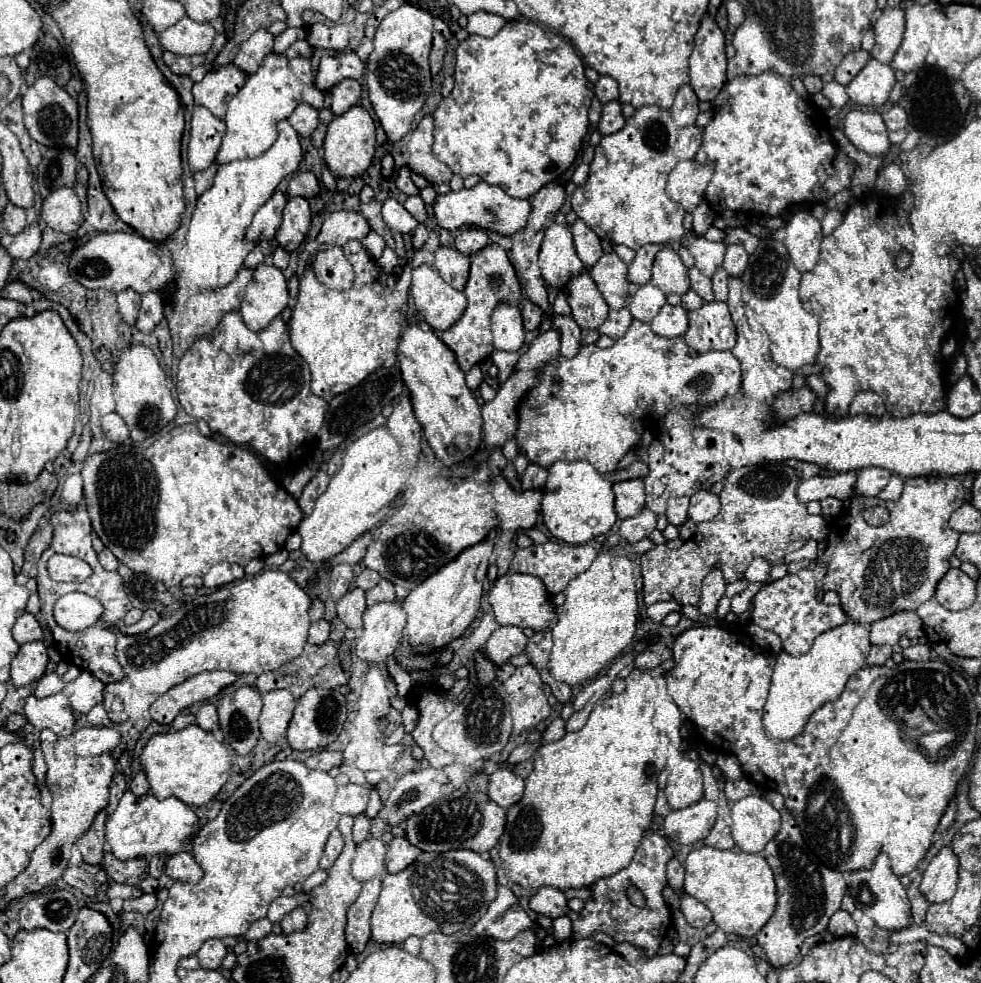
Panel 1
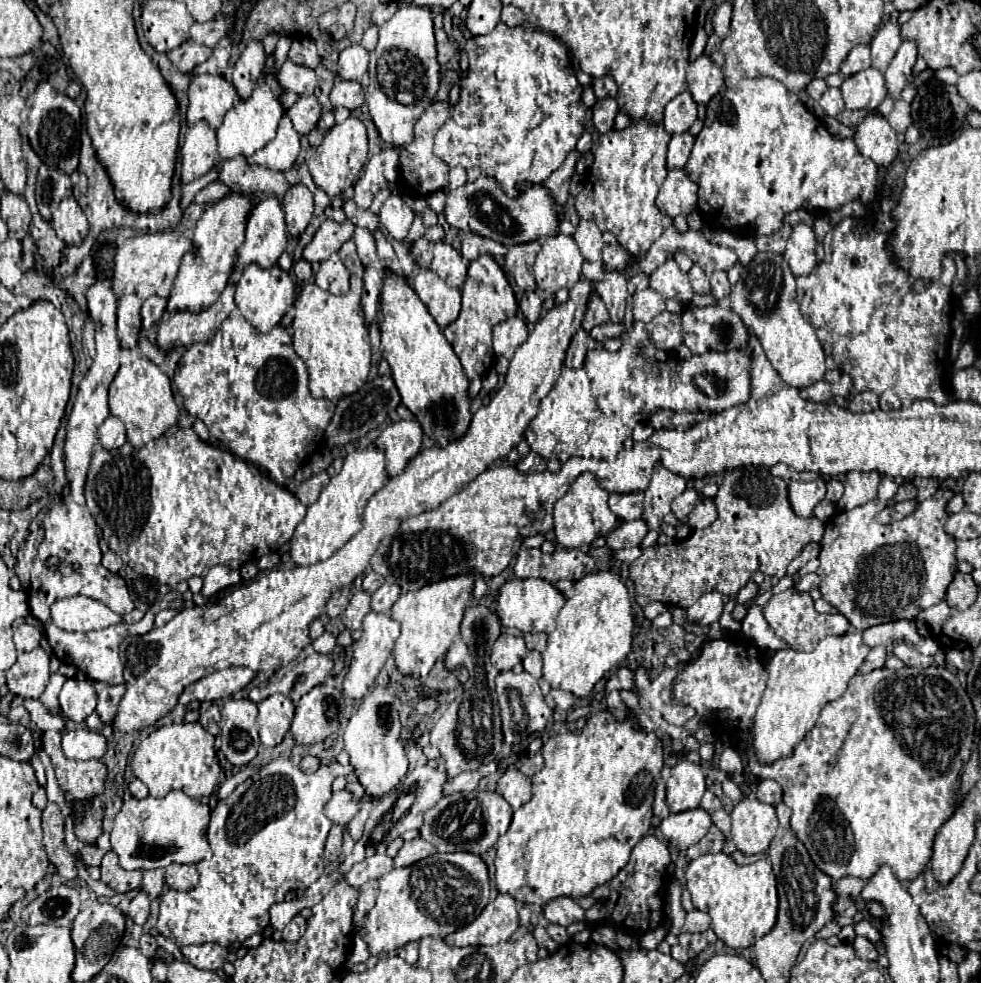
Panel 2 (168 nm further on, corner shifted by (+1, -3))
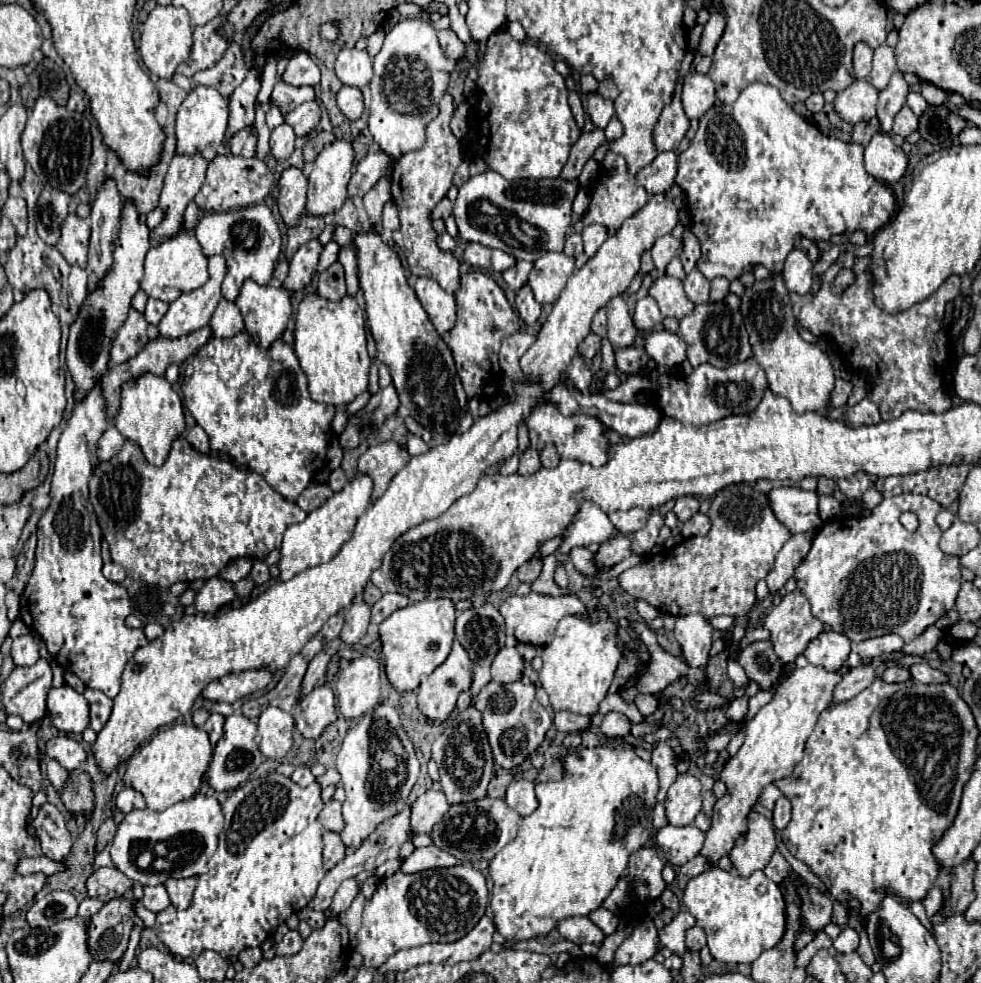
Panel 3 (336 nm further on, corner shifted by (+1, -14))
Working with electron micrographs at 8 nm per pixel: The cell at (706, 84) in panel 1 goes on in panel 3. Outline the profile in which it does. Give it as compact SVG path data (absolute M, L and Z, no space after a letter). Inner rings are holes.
M690 74L684 80L682 86L682 106L686 116L692 118L702 118L704 112L708 112L714 106L714 82L706 74Z

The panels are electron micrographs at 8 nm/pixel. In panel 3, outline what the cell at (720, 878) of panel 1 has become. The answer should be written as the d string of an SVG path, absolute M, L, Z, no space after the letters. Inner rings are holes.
M712 866L688 882L682 902L706 932L714 960L724 964L752 964L762 950L774 948L786 932L786 902L782 890L762 870L756 870L750 878L742 878Z

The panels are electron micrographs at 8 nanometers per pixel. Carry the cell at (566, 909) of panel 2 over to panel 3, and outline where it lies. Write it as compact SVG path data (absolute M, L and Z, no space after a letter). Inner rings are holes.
M572 916L558 924L558 932L562 938L574 942L574 944L596 944L600 946L604 940L604 932L586 916Z

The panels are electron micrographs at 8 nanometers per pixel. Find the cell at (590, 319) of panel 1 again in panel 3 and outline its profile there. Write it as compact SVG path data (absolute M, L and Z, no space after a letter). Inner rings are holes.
M600 308L592 320L592 332L598 336L606 336L606 310Z

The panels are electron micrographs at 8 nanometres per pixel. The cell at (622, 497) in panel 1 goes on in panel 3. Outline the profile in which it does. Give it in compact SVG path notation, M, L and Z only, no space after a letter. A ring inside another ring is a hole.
M630 508L626 512L612 512L610 514L610 522L616 526L616 530L620 530L622 534L634 534L640 528L644 528L646 520L648 520L648 510L642 508Z

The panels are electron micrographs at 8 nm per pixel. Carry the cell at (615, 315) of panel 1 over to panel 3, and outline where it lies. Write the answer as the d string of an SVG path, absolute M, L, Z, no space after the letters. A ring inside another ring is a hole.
M588 334L582 344L578 346L578 354L584 356L586 360L592 360L592 356L600 350L600 336L598 334Z

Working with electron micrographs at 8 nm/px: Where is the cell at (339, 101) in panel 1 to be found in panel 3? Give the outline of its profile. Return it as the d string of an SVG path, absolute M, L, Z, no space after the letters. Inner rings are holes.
M342 86L338 92L338 106L344 112L344 116L348 120L358 120L362 110L364 110L364 102L362 102L362 92L360 88L354 86Z

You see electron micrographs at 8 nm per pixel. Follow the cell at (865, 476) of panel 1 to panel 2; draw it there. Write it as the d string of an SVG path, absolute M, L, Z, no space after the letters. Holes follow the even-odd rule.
M850 471L844 481L844 495L838 501L840 509L854 509L868 501L876 499L876 489L880 483L878 473L862 473L862 471Z

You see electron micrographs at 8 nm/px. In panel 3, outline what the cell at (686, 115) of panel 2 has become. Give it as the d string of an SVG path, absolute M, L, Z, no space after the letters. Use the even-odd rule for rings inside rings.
M677 82L672 102L662 108L658 122L654 126L652 140L654 140L654 146L658 152L674 150L690 126L690 122L682 110L681 93L682 84Z

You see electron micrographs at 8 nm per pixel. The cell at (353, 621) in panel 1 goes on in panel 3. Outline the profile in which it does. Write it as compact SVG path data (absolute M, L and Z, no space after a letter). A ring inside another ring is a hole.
M363 593L355 596L352 606L346 610L344 618L346 618L346 622L344 622L340 638L348 646L356 646L362 640L362 636L366 634L366 628L370 624L370 606L364 602Z

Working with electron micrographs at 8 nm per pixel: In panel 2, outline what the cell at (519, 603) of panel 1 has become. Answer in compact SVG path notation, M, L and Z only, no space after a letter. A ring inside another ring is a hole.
M510 579L500 587L494 603L502 627L514 627L522 633L550 633L554 631L554 619L564 605L564 595L552 583L546 583L546 579Z

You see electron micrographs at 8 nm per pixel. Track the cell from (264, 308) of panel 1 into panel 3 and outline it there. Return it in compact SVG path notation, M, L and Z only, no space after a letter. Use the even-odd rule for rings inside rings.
M250 280L244 282L236 306L242 312L246 332L266 350L284 334L292 316L288 290L276 286L258 286Z

